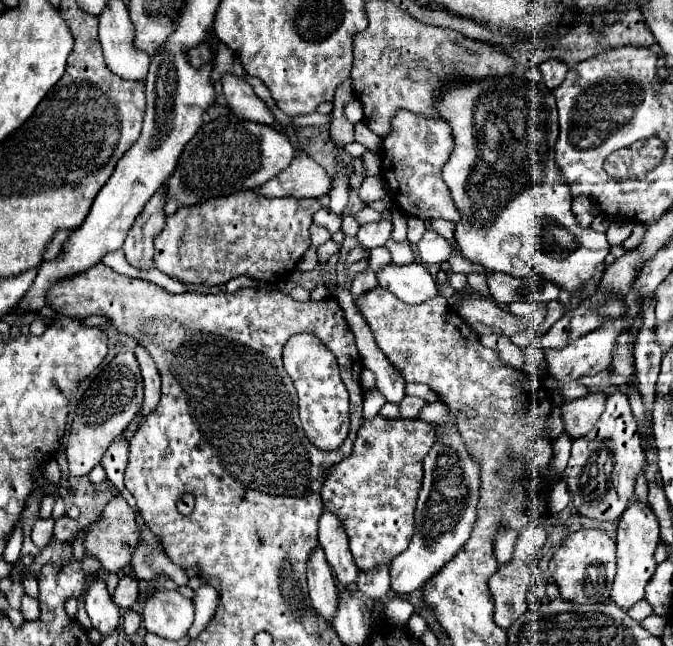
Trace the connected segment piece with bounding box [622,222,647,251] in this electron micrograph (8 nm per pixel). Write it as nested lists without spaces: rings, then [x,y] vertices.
[[[636,222],[631,236],[622,244],[625,251],[629,251],[636,248],[642,242],[646,230],[646,225]]]

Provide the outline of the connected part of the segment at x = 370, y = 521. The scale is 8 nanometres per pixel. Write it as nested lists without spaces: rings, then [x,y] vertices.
[[[379,415],[373,419],[363,419],[363,425],[357,431],[357,439],[351,455],[341,463],[333,465],[333,469],[327,473],[321,485],[323,509],[339,517],[347,533],[349,549],[361,571],[369,571],[375,565],[391,563],[393,557],[397,557],[407,549],[407,543],[411,541],[411,535],[415,531],[415,501],[421,489],[423,457],[435,443],[437,435],[439,435],[439,429],[435,429],[433,425],[427,425],[421,419],[385,419]]]

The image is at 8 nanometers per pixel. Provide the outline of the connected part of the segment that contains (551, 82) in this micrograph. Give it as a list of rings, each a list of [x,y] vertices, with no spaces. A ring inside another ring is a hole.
[[[549,59],[549,61],[541,63],[539,69],[541,69],[543,83],[545,83],[549,89],[557,87],[557,85],[565,79],[565,75],[567,75],[567,67],[565,67],[565,63],[563,63],[563,61],[557,61],[557,59]]]

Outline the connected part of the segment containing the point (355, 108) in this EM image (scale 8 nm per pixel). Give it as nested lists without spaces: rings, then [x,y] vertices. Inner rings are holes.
[[[357,99],[349,102],[349,105],[345,105],[345,115],[347,115],[347,119],[349,119],[352,124],[355,124],[363,119],[363,109]]]

